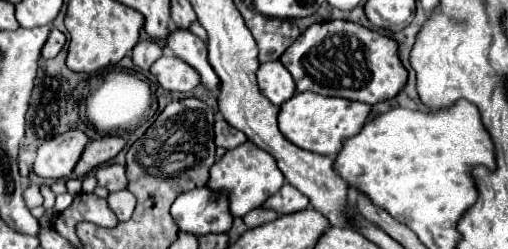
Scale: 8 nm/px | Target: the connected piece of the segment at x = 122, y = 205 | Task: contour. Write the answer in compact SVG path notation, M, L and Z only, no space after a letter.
M129 191L111 193L111 195L107 197L107 201L109 201L109 207L111 207L111 211L117 215L119 221L127 221L127 219L133 215L135 197L133 197Z

